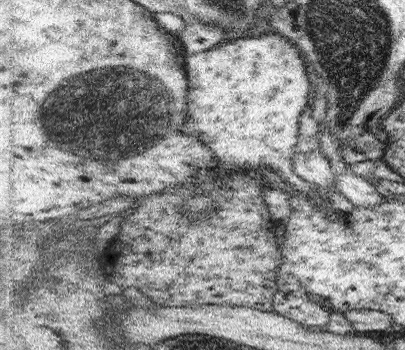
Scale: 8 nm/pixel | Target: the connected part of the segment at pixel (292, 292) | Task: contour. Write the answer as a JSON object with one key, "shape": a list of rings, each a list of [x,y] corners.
{"shape":[[[279,273],[278,289],[280,291],[274,297],[274,310],[278,314],[295,319],[305,326],[317,327],[317,330],[326,329],[332,321],[332,309],[312,301],[312,292],[298,276],[280,276]]]}

